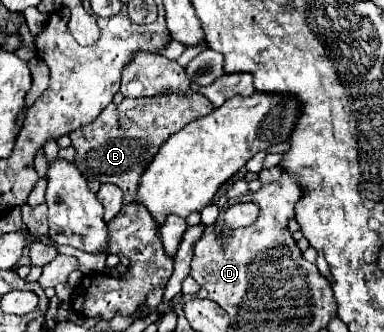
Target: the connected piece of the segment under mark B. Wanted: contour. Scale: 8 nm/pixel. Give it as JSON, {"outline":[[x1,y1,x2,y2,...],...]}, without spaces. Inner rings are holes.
{"outline":[[196,91,190,93,166,93,148,99,124,99,120,105,110,103,96,121,70,133,72,147,76,149,74,165,88,181,118,185,126,201,130,201,138,189,142,171,150,165,160,145,192,119,208,115,214,105]]}

